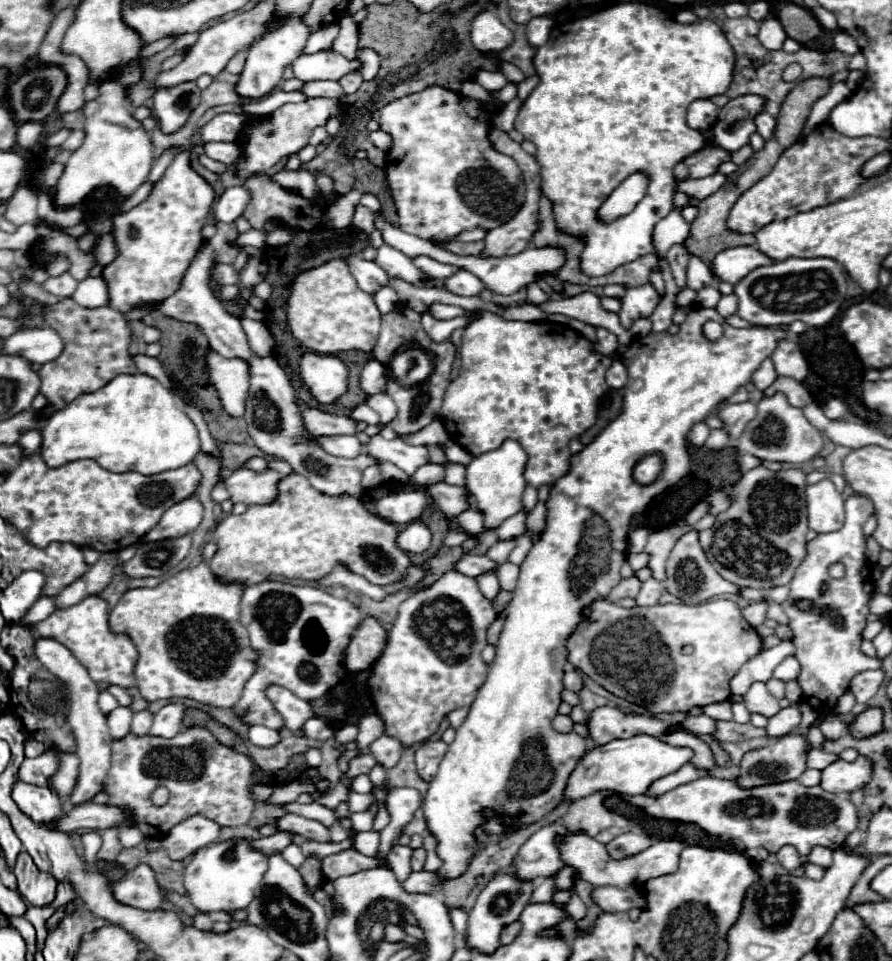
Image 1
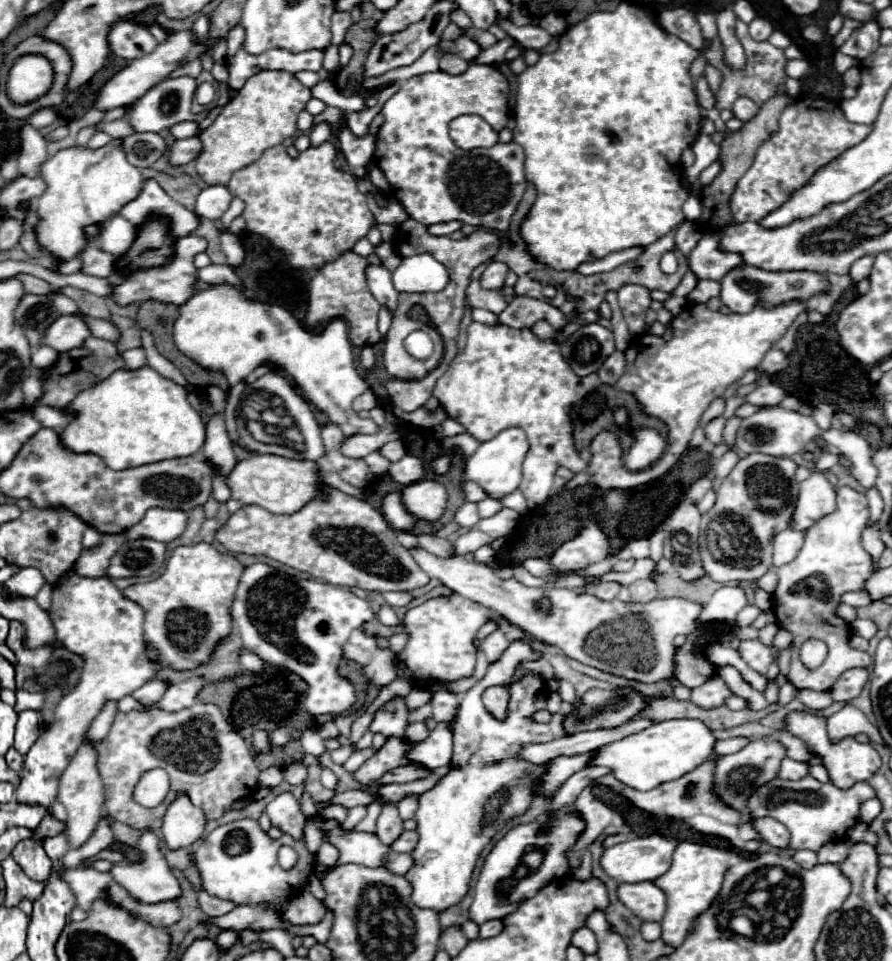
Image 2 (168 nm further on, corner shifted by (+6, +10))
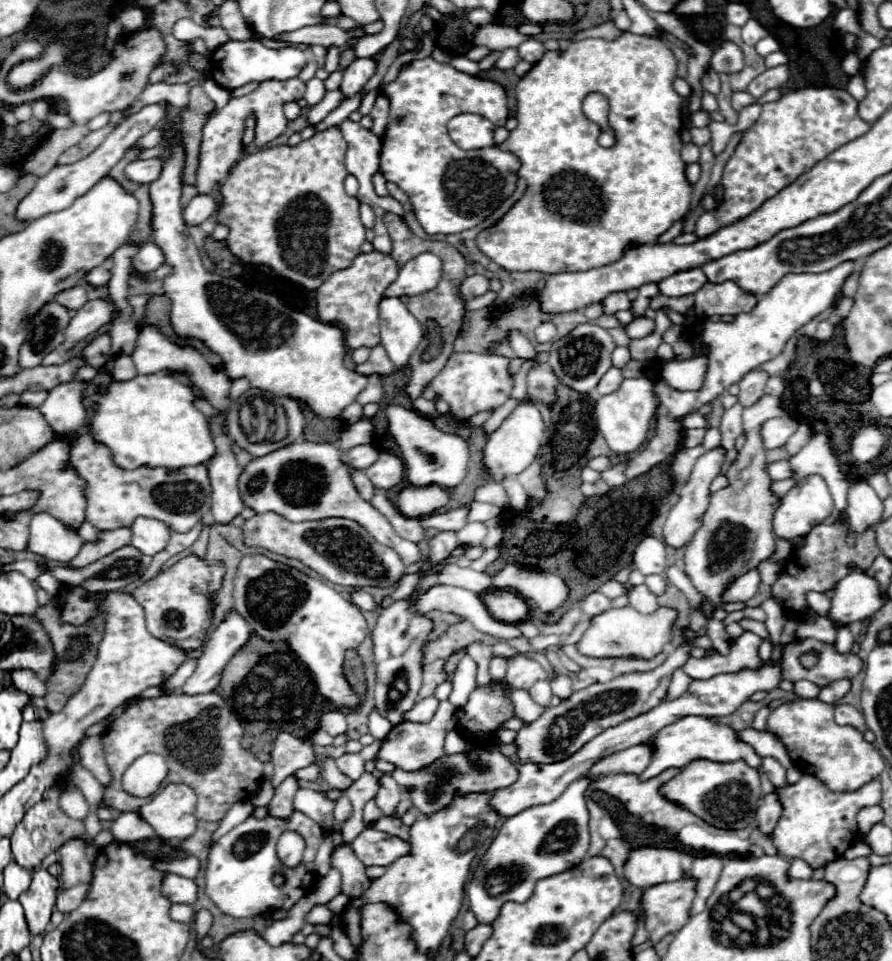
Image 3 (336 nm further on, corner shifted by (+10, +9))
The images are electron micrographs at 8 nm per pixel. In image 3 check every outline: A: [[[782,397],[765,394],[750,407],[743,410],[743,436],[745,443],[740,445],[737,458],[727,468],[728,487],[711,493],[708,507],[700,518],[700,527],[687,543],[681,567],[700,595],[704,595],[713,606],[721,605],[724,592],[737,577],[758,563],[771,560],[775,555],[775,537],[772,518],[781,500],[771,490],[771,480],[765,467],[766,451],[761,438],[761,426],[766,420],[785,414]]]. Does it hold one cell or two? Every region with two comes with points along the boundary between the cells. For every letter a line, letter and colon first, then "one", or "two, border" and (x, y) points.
A: one

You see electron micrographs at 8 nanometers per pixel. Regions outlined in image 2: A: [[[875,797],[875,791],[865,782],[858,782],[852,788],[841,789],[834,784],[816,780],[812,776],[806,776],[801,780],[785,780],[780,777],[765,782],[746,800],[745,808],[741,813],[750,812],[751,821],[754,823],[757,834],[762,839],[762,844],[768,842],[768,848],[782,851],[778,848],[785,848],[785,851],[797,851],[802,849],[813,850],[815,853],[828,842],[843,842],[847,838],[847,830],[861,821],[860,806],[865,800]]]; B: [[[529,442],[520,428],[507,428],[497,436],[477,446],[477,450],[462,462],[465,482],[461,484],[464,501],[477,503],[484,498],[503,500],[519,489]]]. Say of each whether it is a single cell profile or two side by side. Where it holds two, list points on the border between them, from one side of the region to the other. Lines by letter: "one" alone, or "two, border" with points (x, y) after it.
A: two, border (755, 823), (760, 817), (777, 819), (788, 830), (789, 849)
B: two, border (465, 481), (473, 481), (487, 496)

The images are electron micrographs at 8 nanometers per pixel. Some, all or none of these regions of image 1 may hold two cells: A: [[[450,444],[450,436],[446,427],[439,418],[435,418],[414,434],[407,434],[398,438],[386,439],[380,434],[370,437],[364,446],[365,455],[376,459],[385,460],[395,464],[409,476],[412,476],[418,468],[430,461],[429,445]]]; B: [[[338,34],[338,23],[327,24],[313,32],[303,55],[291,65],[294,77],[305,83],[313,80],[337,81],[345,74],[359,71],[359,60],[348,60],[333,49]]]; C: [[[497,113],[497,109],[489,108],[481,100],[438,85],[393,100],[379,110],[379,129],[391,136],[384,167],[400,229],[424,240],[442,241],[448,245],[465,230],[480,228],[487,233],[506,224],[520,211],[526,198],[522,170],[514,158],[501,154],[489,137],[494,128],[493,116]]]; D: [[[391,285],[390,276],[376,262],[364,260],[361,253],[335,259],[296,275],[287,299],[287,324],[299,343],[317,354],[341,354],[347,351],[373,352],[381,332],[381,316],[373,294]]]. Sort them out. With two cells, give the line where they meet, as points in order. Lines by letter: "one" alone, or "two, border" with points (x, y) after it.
A: two, border (401, 437), (406, 443), (423, 444), (426, 447)
B: two, border (332, 49), (322, 49), (303, 55)
C: one
D: two, border (345, 259), (349, 272), (357, 285), (372, 295)

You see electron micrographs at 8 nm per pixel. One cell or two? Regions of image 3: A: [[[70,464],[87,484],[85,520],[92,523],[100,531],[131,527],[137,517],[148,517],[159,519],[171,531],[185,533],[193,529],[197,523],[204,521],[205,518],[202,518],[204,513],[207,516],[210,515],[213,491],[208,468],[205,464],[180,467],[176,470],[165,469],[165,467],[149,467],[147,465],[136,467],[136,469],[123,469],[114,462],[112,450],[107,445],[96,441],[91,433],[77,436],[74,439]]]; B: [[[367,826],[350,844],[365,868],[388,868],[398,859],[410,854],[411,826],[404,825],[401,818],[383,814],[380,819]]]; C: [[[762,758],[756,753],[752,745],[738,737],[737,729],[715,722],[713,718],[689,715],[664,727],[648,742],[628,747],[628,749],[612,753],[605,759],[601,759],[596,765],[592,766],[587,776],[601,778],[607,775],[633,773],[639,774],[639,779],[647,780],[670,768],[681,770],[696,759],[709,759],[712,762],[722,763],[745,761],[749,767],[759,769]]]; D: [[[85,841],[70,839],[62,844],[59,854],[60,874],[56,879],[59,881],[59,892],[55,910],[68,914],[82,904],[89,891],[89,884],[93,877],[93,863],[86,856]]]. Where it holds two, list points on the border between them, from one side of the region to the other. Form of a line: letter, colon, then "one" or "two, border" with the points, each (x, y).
A: one
B: two, border (368, 827), (388, 832), (408, 840)
C: two, border (651, 740), (653, 746), (652, 756), (639, 774)
D: two, border (88, 884), (85, 882), (77, 883), (59, 890)

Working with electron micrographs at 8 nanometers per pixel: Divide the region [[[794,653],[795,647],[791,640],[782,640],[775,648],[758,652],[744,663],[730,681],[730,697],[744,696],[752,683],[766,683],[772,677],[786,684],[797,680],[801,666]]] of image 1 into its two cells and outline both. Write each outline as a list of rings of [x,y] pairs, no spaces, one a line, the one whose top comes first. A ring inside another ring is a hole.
[[[782,640],[775,648],[762,650],[744,663],[744,665],[734,675],[729,684],[730,697],[744,696],[751,684],[757,681],[765,682],[772,678],[774,668],[785,658],[789,658],[795,653],[795,647],[791,640]]]
[[[792,655],[789,658],[785,658],[784,661],[774,668],[772,677],[789,684],[798,679],[800,670],[800,663],[795,656]]]

